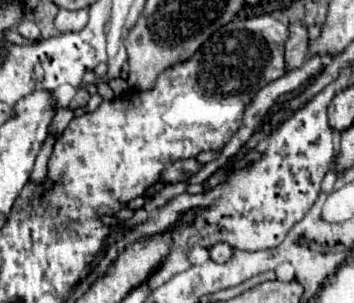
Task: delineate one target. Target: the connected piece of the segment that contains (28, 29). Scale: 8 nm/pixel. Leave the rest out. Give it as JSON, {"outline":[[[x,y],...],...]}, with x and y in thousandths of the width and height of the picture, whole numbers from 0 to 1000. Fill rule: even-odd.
{"outline":[[[65,66],[48,99],[54,99],[54,112],[59,112],[71,132],[110,132],[110,125],[116,125],[110,92],[99,86],[93,66]]]}

